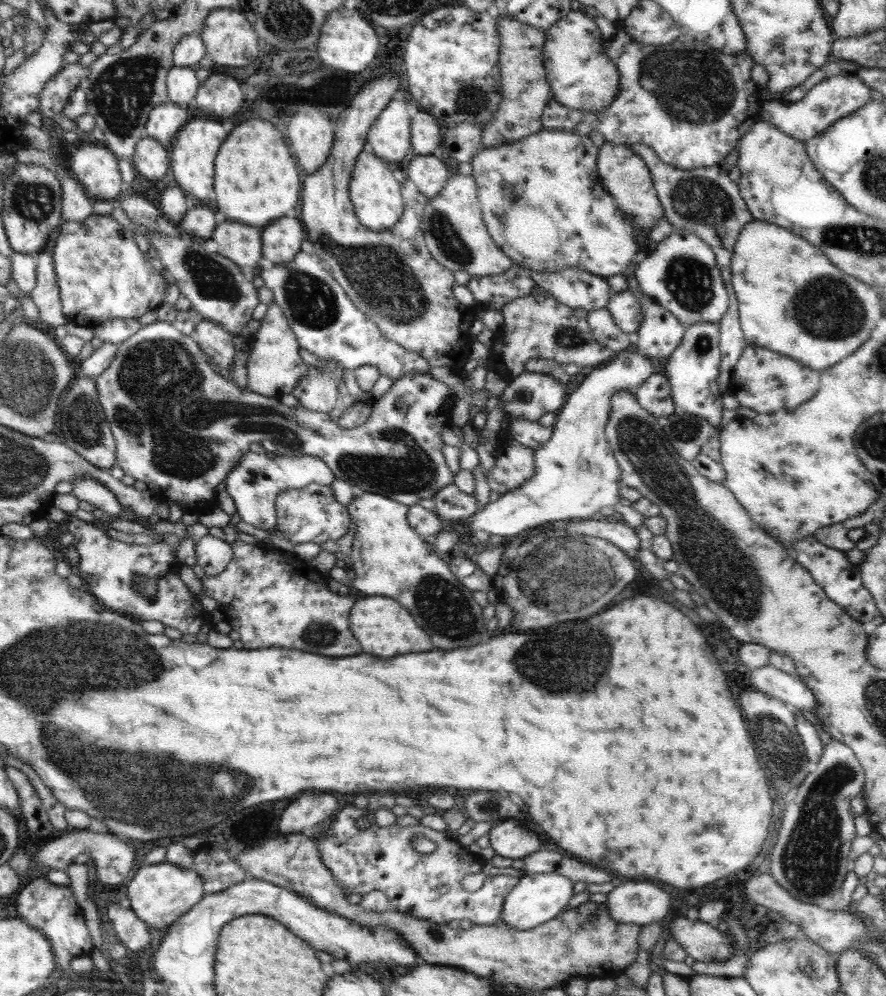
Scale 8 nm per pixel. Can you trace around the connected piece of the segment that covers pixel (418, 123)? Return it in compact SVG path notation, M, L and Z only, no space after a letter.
M423 110L412 116L411 146L414 147L415 155L432 156L436 148L443 145L439 123Z

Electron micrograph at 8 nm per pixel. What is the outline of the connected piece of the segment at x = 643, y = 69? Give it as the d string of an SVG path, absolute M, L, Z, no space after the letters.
M620 27L605 41L604 52L616 65L619 74L618 97L596 114L561 107L552 99L543 109L541 120L544 129L574 132L586 137L590 137L592 131L598 131L614 145L648 145L659 160L685 170L719 164L730 151L738 150L744 134L761 120L760 110L764 101L759 96L761 88L751 79L754 59L746 52L724 54L686 34L665 45L643 45Z

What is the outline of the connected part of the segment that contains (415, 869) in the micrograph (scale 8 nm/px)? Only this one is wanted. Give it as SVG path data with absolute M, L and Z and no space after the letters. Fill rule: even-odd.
M347 805L338 816L333 817L319 838L317 847L320 859L342 888L348 893L362 895L380 890L386 894L396 912L438 924L448 924L452 920L484 925L498 922L505 898L520 878L488 875L480 889L469 892L462 887L463 877L482 872L485 862L480 855L473 853L473 848L467 842L450 838L445 832L436 831L422 823L405 827L398 823L380 827L375 823L362 831L356 827L356 821L368 809L369 806L362 810ZM418 834L436 842L436 849L429 854L416 851L410 840Z

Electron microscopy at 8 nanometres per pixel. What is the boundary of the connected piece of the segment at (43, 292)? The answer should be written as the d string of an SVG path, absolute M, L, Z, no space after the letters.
M41 252L35 259L36 286L28 295L38 307L38 320L46 322L52 328L66 325L68 320L62 312L52 255Z

